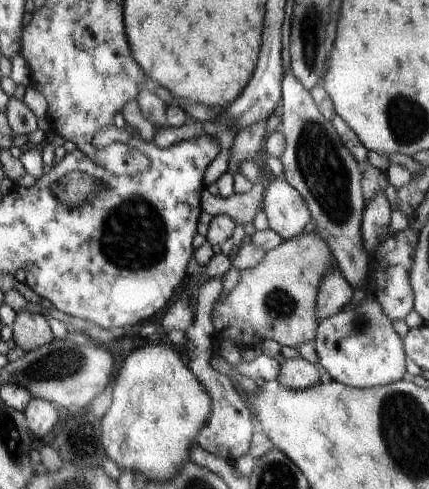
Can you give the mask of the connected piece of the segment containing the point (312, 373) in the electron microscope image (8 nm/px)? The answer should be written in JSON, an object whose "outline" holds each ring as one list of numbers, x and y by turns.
{"outline":[[302,356,283,362,277,380,294,391,308,389,321,382,317,364,310,363]]}

